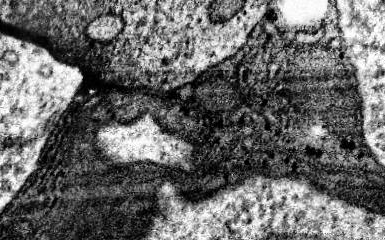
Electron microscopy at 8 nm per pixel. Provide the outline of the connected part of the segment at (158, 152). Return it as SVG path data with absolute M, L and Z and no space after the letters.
M141 114L139 118L135 118L129 124L111 120L105 122L97 128L95 132L95 140L97 140L97 150L101 152L103 158L107 158L113 166L117 164L133 164L133 162L155 162L161 166L171 166L171 168L181 168L185 172L193 172L195 164L193 164L193 156L195 156L195 146L193 142L181 138L179 134L171 134L165 128L161 128L155 120L153 114Z

